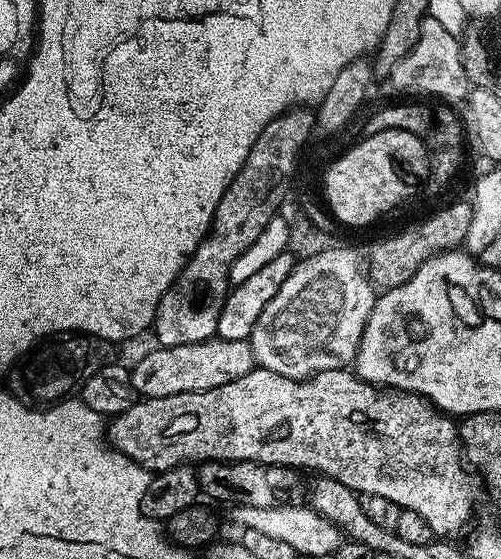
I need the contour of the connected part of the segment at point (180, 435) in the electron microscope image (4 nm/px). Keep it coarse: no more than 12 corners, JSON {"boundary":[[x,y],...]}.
{"boundary":[[254,368],[141,398],[107,441],[150,472],[287,466],[469,522],[459,426],[352,369]]}

